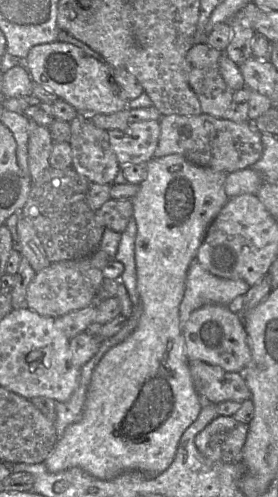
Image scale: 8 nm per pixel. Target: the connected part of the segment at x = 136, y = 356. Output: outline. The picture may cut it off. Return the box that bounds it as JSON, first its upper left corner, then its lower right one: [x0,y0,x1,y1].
[43,154,229,480]

